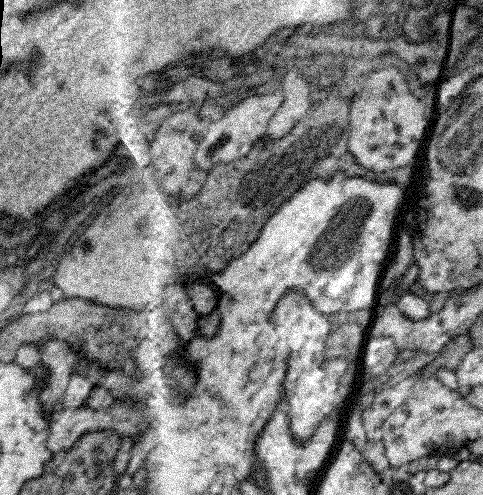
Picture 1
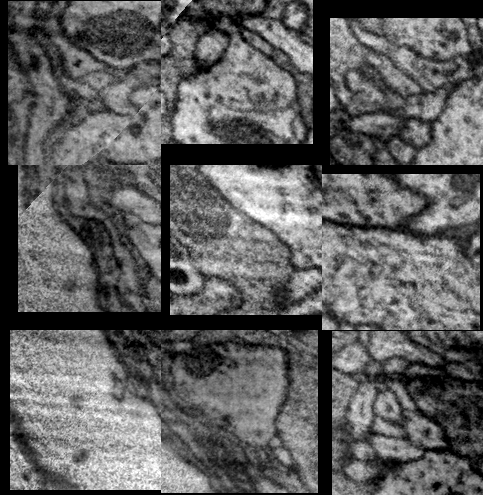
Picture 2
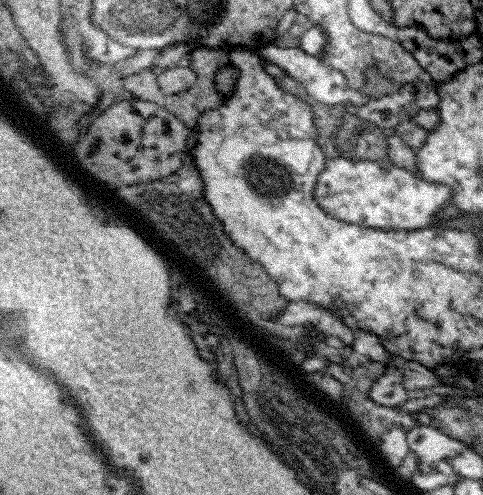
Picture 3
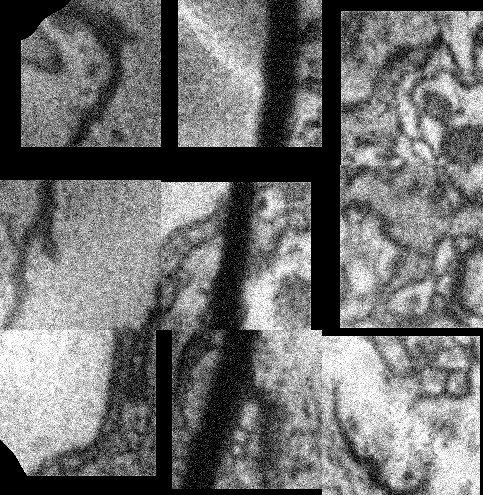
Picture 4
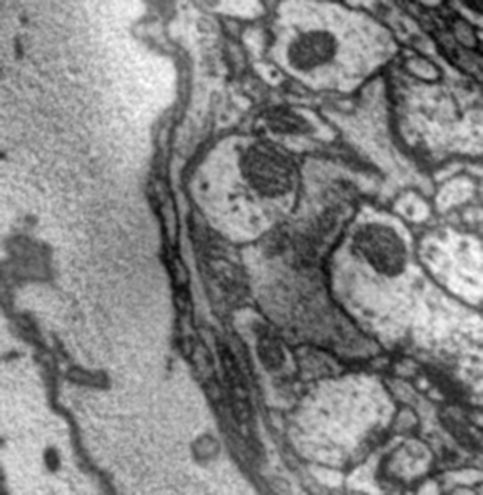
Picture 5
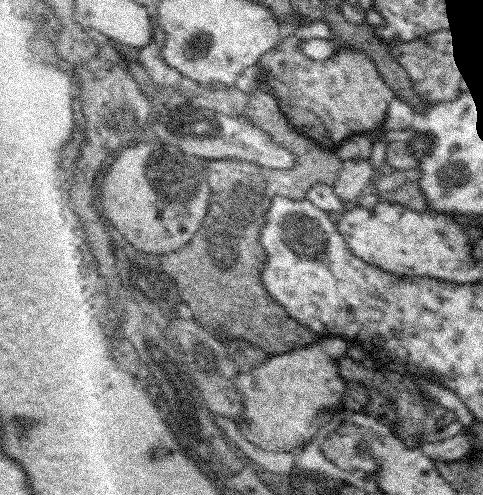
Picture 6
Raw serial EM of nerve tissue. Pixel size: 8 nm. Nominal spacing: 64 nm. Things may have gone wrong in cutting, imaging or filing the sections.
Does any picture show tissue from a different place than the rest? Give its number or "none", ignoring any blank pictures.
none

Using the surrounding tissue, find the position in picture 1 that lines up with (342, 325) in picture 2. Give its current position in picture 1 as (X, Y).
(178, 350)

